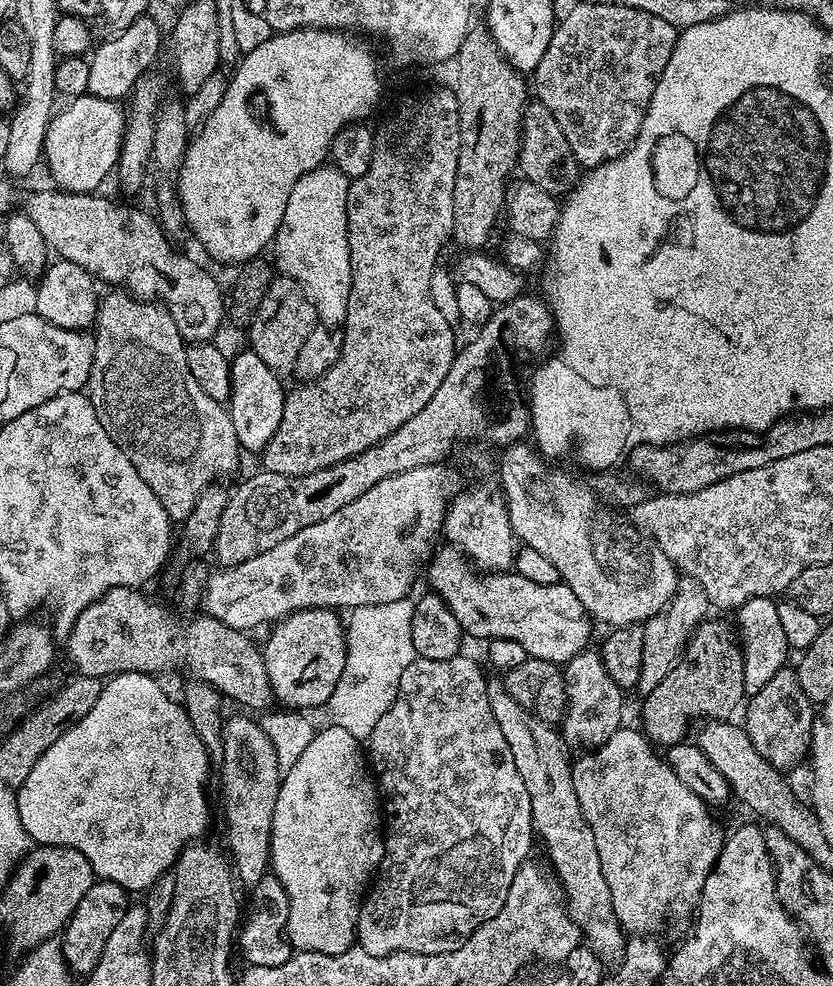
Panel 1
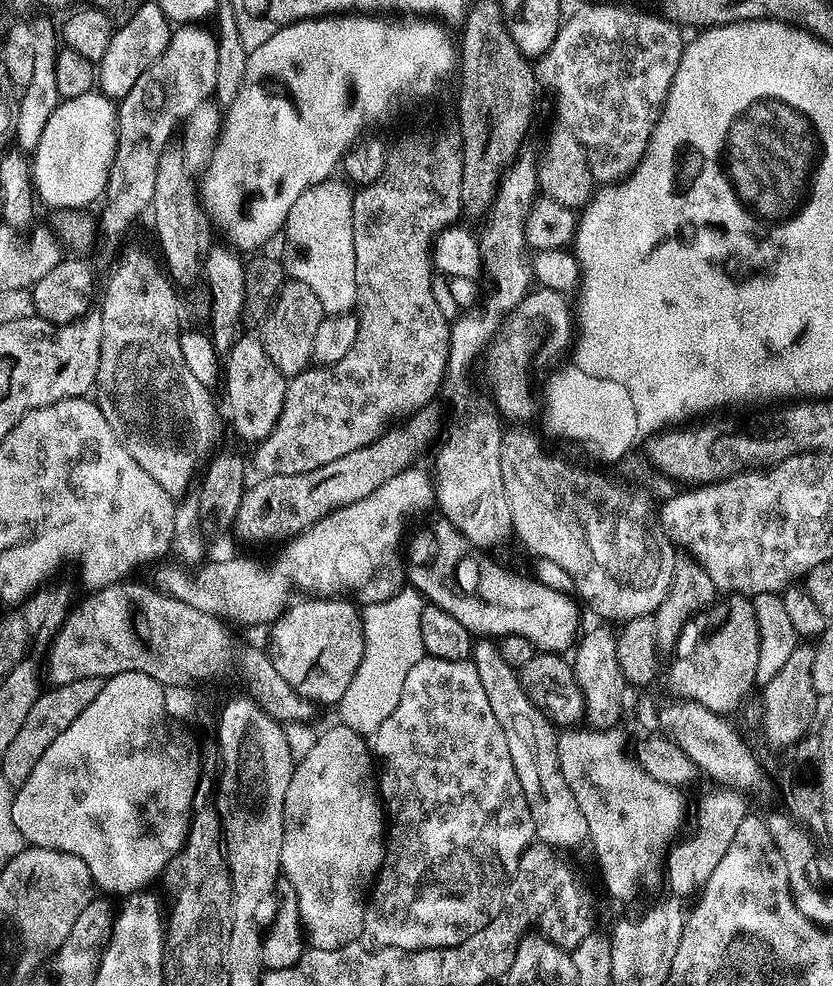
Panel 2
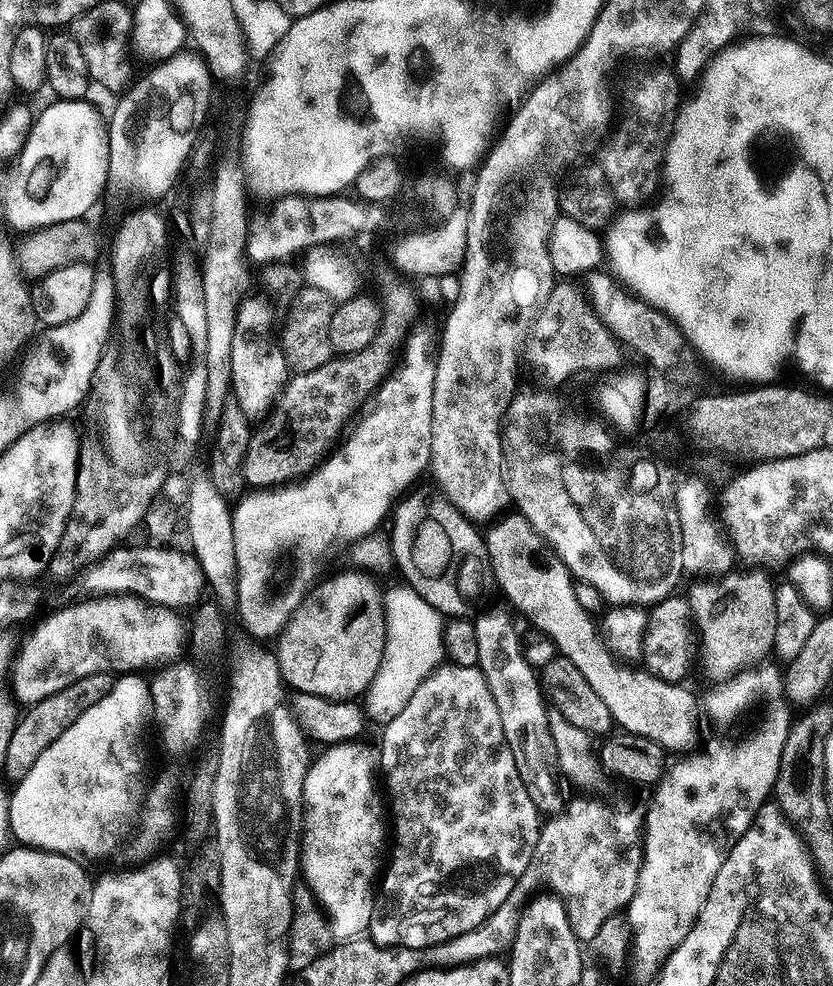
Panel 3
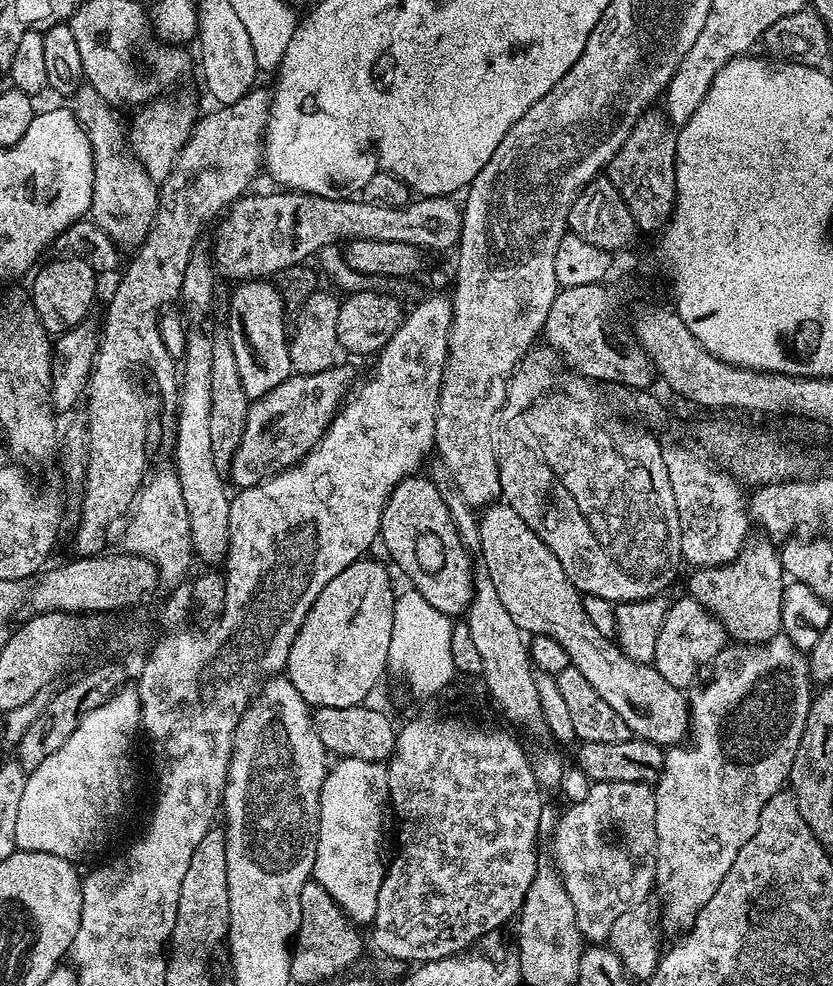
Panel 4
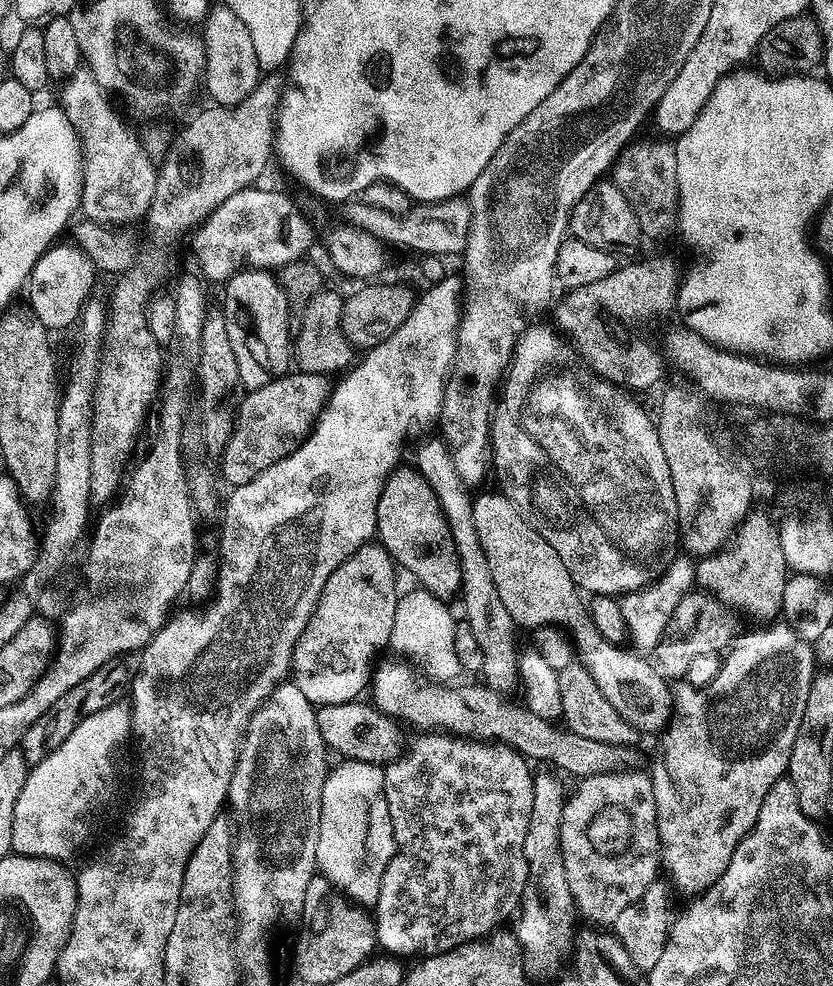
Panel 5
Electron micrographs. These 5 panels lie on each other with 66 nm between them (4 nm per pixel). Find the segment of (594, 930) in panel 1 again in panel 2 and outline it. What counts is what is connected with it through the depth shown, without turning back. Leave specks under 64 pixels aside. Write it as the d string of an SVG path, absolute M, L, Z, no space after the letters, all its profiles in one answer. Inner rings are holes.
M488 638L475 641L470 657L473 666L478 670L478 678L482 678L482 687L486 690L486 698L490 698L490 706L494 710L494 718L502 726L502 734L506 734L506 742L510 746L510 758L514 758L514 770L518 774L518 782L522 782L522 790L526 794L526 802L530 806L532 821L536 824L535 839L542 843L551 844L557 849L572 848L575 844L585 843L588 840L586 818L582 818L582 810L578 810L578 802L574 802L574 794L570 794L570 786L566 786L566 778L558 762L558 735L557 729L551 720L544 715L544 711L528 697L528 694L517 669L506 662L500 653L499 643Z

